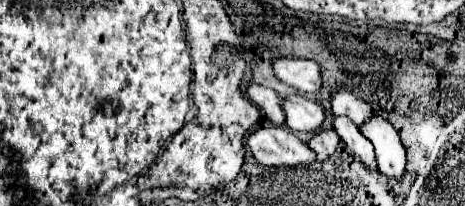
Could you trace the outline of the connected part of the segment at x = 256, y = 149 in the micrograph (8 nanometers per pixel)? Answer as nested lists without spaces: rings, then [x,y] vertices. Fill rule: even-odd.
[[[276,125],[260,127],[258,131],[248,135],[246,145],[260,165],[276,165],[276,167],[278,165],[308,165],[308,163],[316,161],[316,153],[286,127],[276,127]]]

